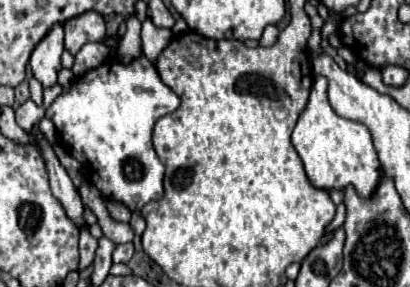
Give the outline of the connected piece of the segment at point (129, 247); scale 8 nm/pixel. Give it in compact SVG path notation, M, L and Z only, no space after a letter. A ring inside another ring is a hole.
M122 243L116 247L114 255L112 255L112 261L114 263L128 263L134 255L134 245L132 243Z

